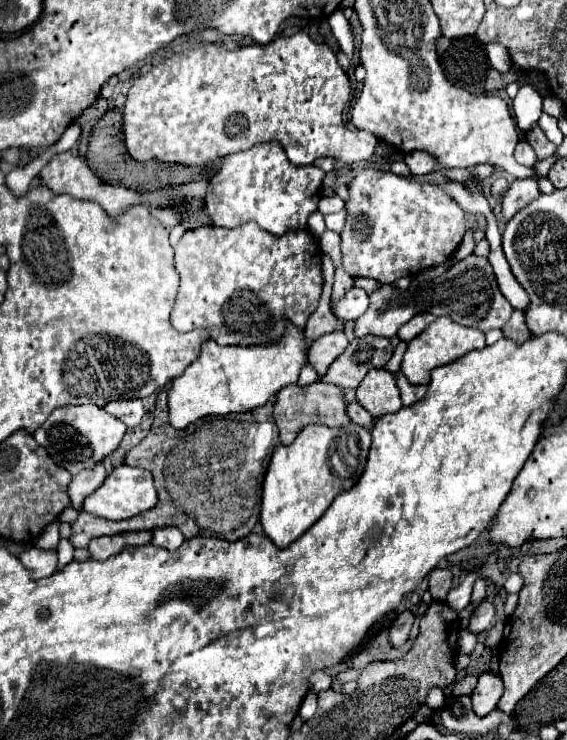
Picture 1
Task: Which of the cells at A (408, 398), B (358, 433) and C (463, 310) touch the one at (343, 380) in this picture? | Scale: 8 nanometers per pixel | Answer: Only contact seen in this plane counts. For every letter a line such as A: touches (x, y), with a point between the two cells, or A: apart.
A: apart
B: apart
C: touches (373, 335)

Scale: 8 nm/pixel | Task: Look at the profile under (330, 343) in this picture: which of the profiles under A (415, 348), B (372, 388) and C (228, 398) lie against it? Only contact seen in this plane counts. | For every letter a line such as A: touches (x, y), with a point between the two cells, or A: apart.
A: apart
B: apart
C: touches (307, 353)

